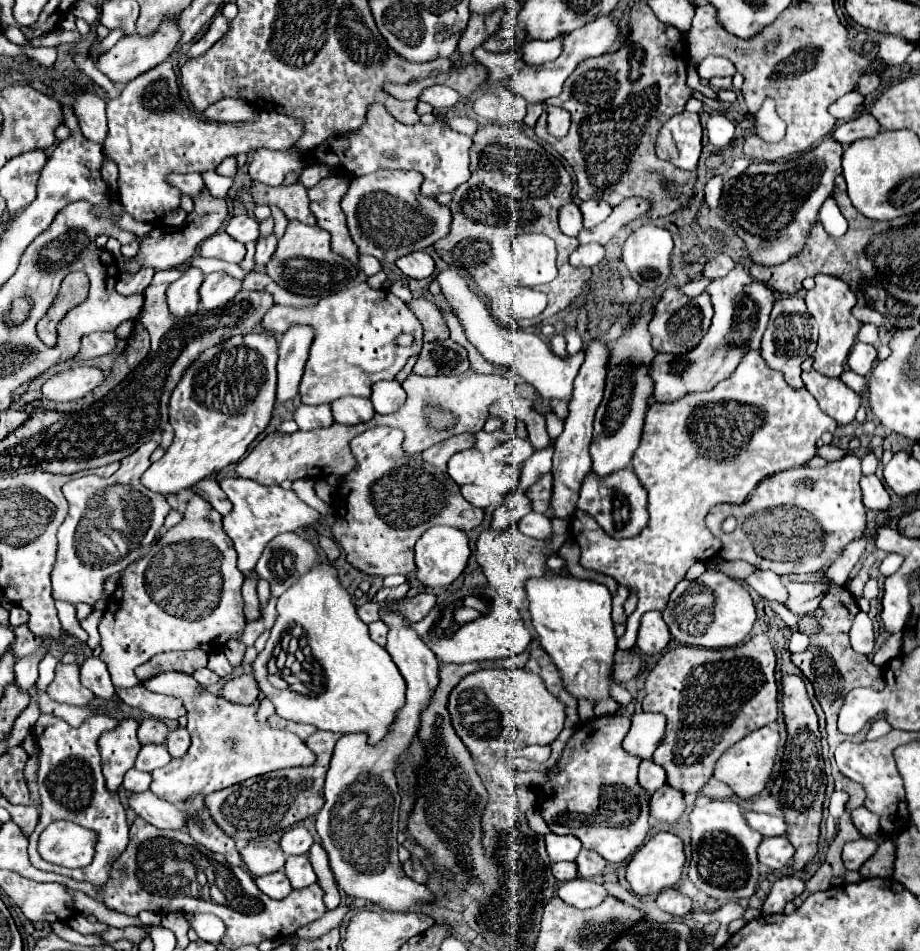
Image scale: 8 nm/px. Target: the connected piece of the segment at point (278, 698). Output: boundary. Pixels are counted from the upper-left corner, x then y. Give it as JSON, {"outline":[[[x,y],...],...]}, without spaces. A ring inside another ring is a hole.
{"outline":[[[330,563],[314,565],[278,597],[278,617],[270,629],[270,639],[264,651],[258,653],[256,661],[252,663],[252,677],[264,697],[274,703],[276,715],[336,733],[364,731],[370,735],[372,743],[380,741],[388,733],[388,725],[396,719],[396,711],[404,705],[406,693],[404,677],[394,665],[390,653],[370,639],[368,625],[356,615],[352,597],[342,587],[338,569]],[[276,667],[282,679],[288,683],[286,689],[276,689],[268,681],[270,671]]]}

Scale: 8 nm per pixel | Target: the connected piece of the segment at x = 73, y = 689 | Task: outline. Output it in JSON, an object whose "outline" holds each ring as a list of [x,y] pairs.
{"outline":[[[61,661],[56,666],[54,681],[46,687],[46,693],[52,701],[68,705],[90,705],[96,699],[96,695],[80,683],[80,667]]]}

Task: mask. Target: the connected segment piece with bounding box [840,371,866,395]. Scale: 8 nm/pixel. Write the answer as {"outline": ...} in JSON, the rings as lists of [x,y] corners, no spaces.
{"outline":[[[844,371],[844,373],[840,375],[840,379],[842,379],[850,389],[854,389],[856,393],[862,393],[862,395],[864,395],[864,389],[866,389],[866,379],[864,379],[864,377],[860,377],[860,375],[852,373],[852,371]]]}

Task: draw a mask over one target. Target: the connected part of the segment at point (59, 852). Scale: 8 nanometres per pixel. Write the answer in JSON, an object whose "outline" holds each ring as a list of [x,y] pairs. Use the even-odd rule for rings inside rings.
{"outline":[[[56,821],[40,835],[40,855],[56,865],[86,867],[94,859],[98,833],[72,821]]]}

